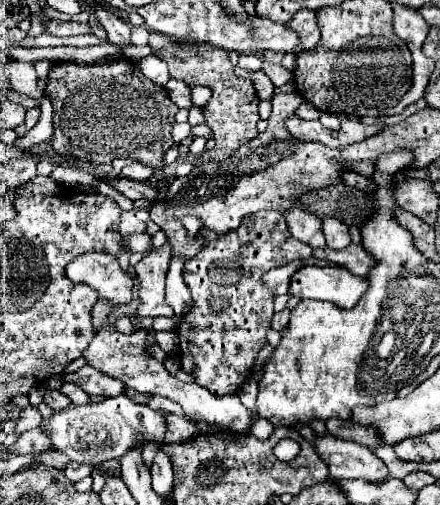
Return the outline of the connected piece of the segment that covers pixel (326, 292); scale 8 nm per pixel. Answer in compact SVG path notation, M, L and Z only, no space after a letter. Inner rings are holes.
M306 265L294 273L290 283L290 295L300 299L330 301L342 309L352 309L366 289L368 279L352 275L344 267Z

